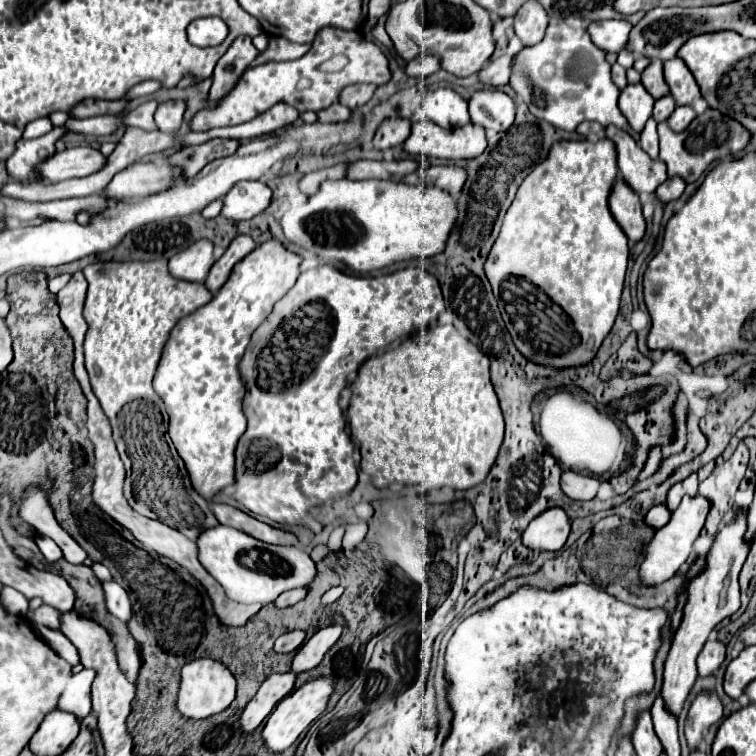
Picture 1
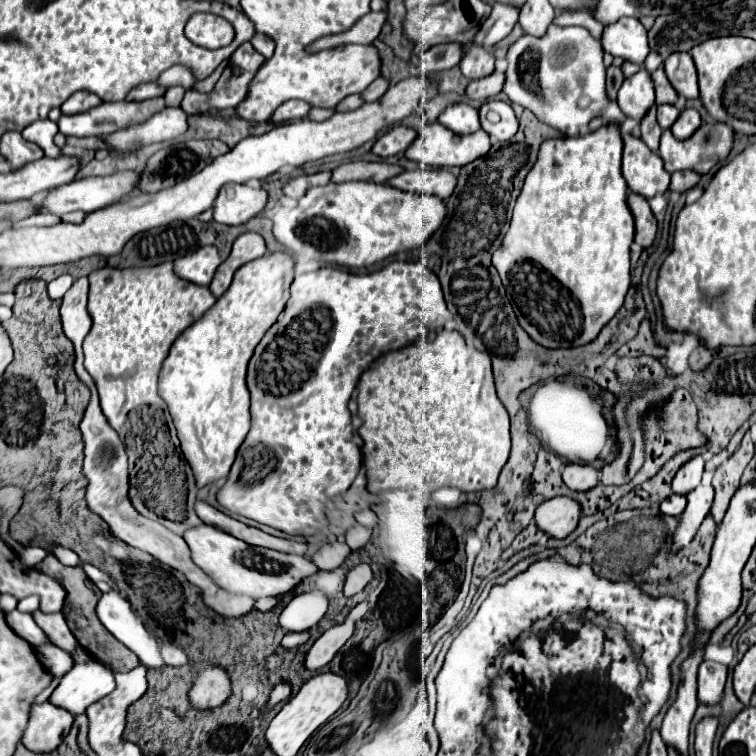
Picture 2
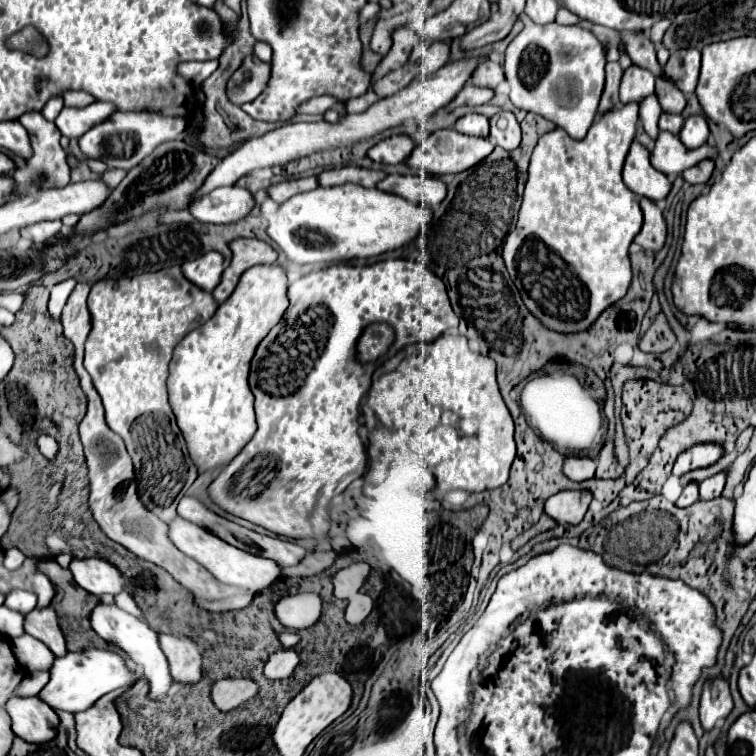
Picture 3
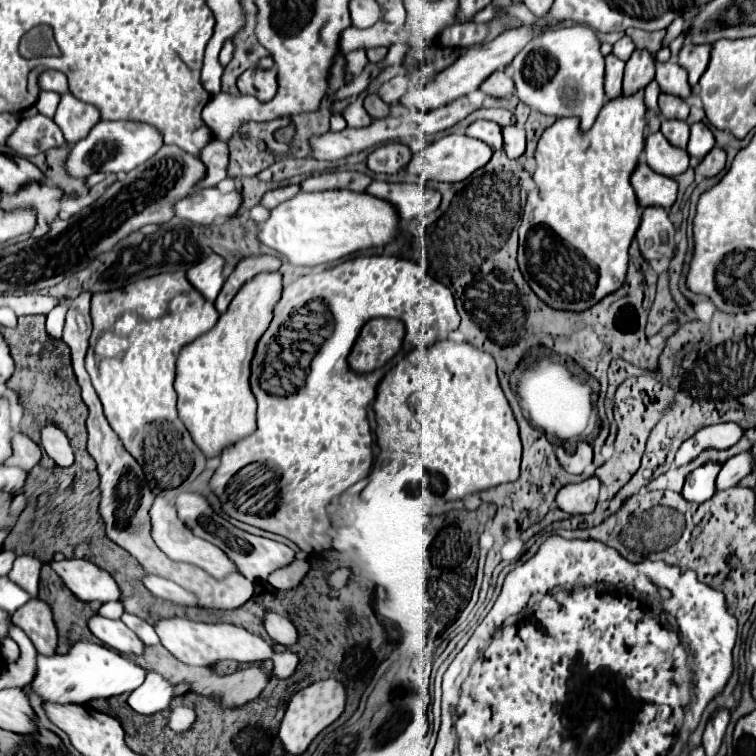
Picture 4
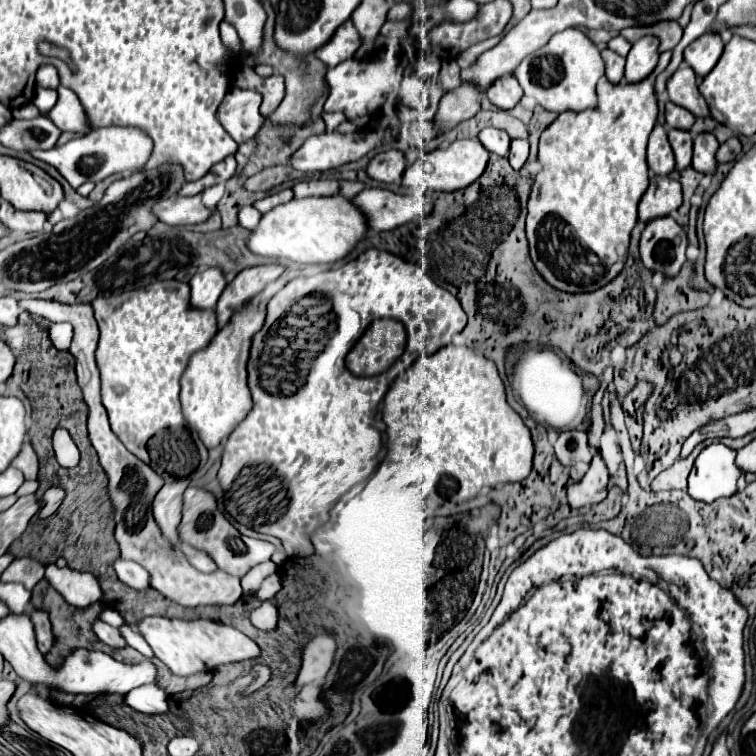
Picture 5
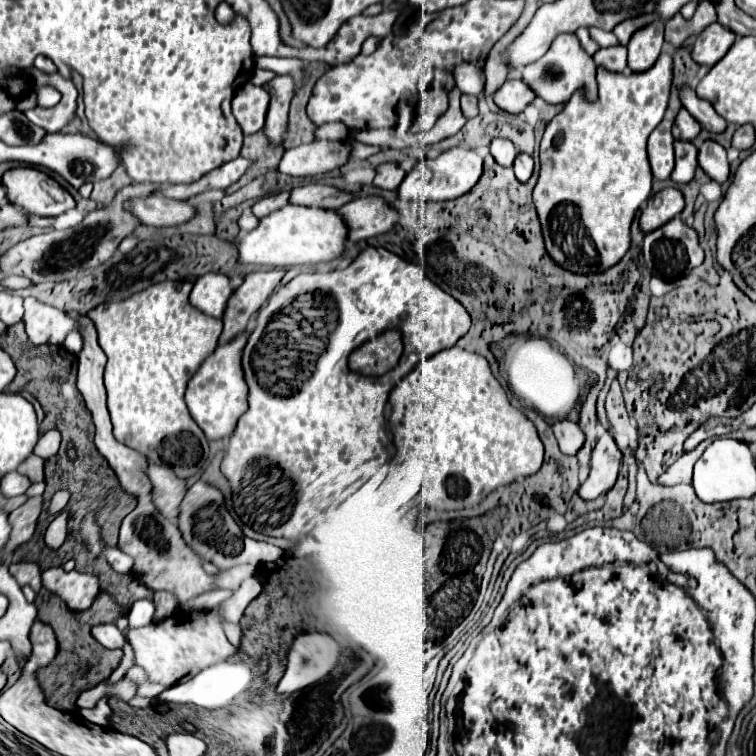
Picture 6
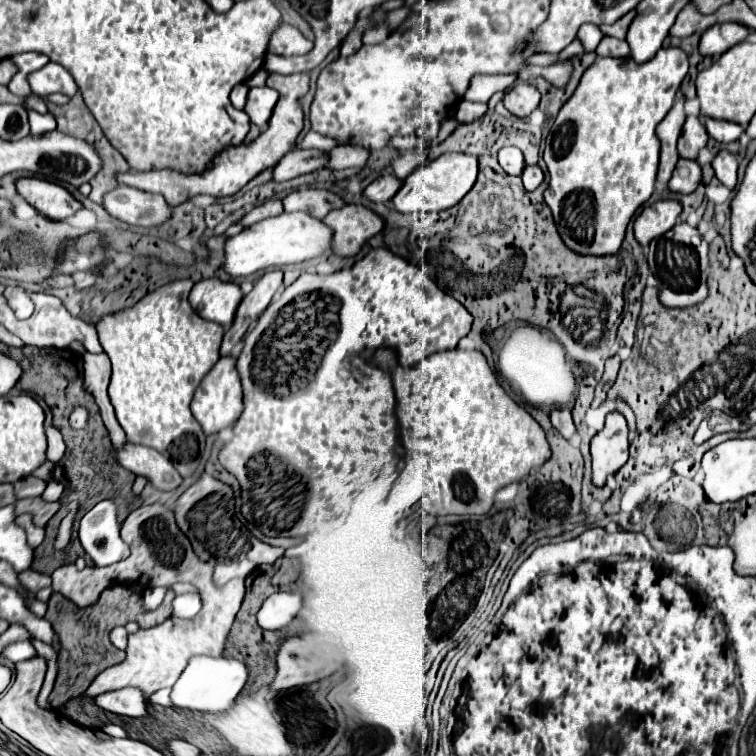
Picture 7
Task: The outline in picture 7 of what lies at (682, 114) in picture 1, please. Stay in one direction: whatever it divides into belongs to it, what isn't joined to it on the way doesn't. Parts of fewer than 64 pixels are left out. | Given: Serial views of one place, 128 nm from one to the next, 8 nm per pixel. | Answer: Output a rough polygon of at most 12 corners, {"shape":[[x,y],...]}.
{"shape":[[722,150],[714,160],[716,178],[730,190],[738,184],[738,160]]}

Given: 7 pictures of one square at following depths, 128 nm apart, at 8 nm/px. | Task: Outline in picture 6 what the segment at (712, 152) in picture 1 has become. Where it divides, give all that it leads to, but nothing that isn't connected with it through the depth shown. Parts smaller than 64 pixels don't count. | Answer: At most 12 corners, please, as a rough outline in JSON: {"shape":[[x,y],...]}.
{"shape":[[664,120],[648,140],[656,180],[674,168],[674,120]]}

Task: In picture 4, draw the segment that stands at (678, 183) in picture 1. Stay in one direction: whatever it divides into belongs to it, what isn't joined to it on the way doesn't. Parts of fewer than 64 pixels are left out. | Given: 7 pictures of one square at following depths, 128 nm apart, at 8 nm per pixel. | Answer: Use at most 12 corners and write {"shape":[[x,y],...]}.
{"shape":[[712,148],[696,166],[710,178],[726,166],[726,150]]}

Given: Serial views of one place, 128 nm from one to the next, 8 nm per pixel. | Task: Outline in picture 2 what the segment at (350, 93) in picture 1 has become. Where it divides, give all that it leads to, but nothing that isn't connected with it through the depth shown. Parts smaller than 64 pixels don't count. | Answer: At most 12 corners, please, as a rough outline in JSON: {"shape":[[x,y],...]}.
{"shape":[[378,76],[366,90],[366,102],[374,102],[392,86],[388,78]]}

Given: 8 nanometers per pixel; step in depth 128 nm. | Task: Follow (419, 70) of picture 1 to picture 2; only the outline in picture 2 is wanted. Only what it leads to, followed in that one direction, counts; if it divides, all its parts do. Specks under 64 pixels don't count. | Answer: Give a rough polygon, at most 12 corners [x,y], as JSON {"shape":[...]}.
{"shape":[[436,44],[414,60],[426,74],[460,64],[460,44]]}

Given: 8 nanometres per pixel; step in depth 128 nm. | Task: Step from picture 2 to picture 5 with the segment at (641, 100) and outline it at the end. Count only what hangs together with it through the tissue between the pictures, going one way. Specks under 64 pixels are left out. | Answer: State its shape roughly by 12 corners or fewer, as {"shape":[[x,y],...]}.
{"shape":[[656,36],[632,44],[626,56],[626,82],[640,82],[656,68]]}

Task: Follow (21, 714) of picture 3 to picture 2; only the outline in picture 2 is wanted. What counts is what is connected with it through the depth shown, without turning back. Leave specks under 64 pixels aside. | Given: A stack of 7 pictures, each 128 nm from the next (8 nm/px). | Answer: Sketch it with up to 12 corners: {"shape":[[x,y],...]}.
{"shape":[[32,704],[22,744],[58,748],[74,718],[50,704]]}

